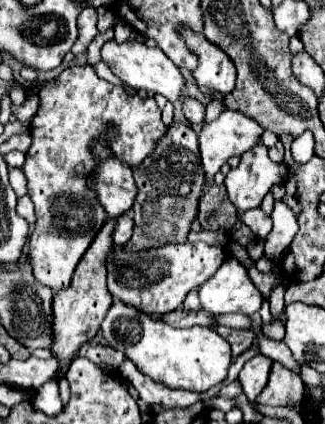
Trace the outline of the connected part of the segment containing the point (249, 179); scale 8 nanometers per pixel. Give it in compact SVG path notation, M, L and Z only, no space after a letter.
M255 145L241 155L237 169L231 169L225 177L225 189L229 201L237 211L249 211L261 205L263 197L271 191L273 183L287 181L287 167L273 163L265 145Z

